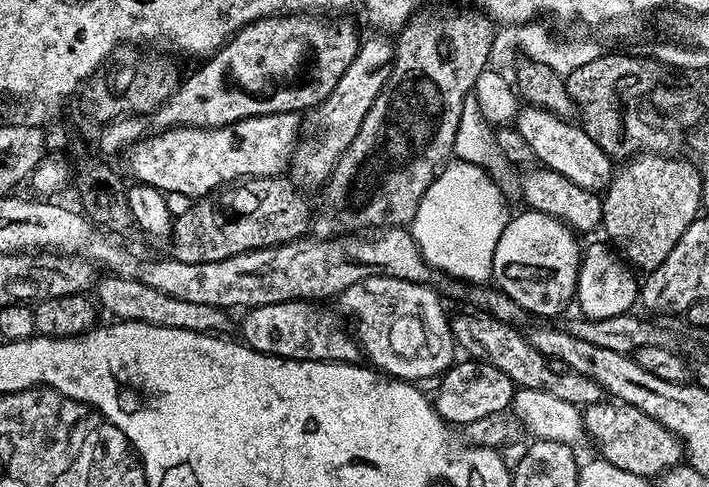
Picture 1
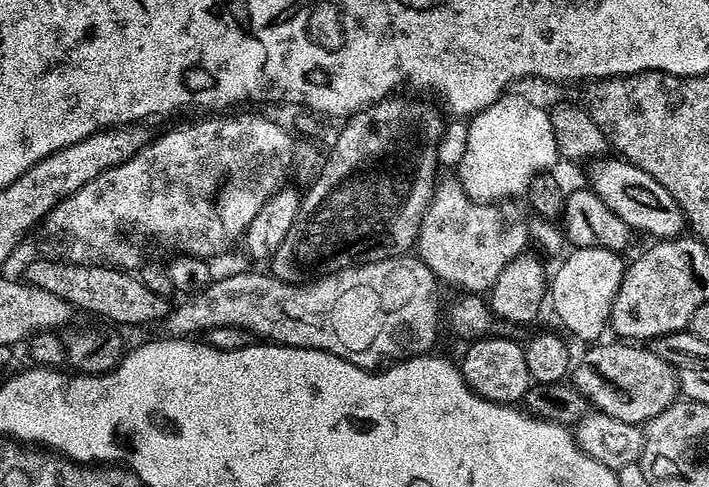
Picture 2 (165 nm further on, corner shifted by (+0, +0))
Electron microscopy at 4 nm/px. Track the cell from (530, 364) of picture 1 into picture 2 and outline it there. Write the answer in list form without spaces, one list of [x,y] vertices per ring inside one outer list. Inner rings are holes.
[[[596,342],[585,347],[584,357],[581,360],[579,357],[575,361],[570,372],[570,383],[589,400],[595,411],[610,414],[610,418],[618,418],[619,422],[643,426],[658,414],[662,414],[662,410],[669,408],[678,399],[677,369],[668,364],[651,347],[641,346],[636,342],[604,343]]]

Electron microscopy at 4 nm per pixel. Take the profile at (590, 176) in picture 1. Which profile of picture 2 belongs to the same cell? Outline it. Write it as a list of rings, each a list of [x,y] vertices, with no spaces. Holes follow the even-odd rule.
[[[600,158],[591,165],[592,173],[589,174],[587,183],[590,185],[594,194],[622,218],[622,222],[628,224],[629,229],[645,232],[651,238],[675,238],[685,231],[686,217],[684,212],[678,206],[678,202],[646,170],[638,166],[629,164],[623,158],[608,160],[609,158]]]

